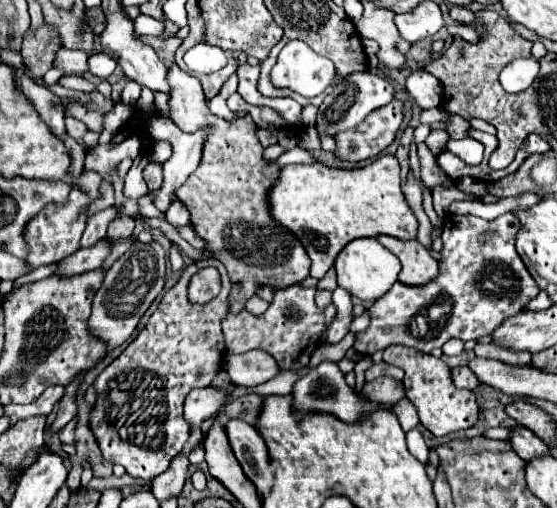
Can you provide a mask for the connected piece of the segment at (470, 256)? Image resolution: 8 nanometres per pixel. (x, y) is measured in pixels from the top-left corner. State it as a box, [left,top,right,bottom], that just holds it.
[355,212,539,356]

